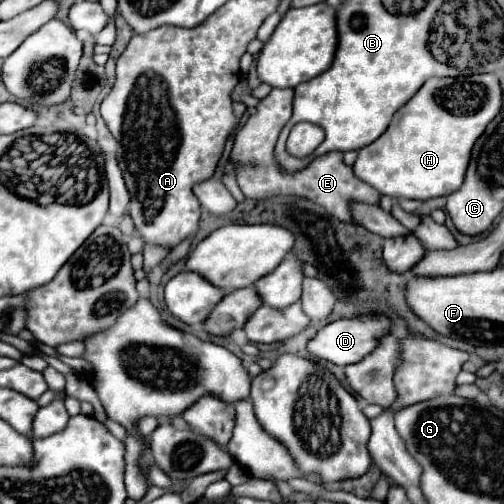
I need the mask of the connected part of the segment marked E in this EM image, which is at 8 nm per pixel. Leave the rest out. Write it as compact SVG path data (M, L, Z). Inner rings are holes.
M273 88L269 96L259 100L257 112L249 116L245 126L237 130L233 158L243 166L239 168L237 174L237 184L241 192L247 198L269 198L275 194L301 196L323 206L335 218L343 222L353 222L349 214L349 202L359 198L359 202L379 204L381 194L375 188L371 188L367 182L355 178L353 168L343 162L343 152L327 152L295 174L287 174L285 170L279 170L279 162L275 162L275 142L279 138L283 124L287 124L287 120L291 118L291 104L293 104L291 88Z

